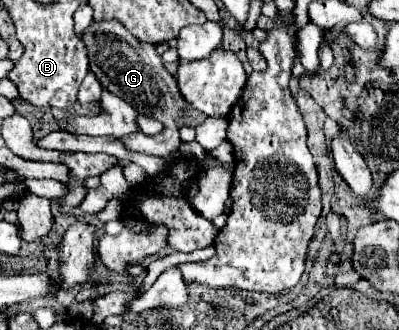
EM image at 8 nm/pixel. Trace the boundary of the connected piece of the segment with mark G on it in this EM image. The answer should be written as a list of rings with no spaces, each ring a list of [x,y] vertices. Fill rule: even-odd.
[[[92,21],[82,31],[82,43],[88,51],[90,69],[98,77],[104,89],[110,93],[116,93],[118,97],[126,99],[136,111],[144,115],[152,115],[164,123],[164,129],[158,135],[148,136],[142,132],[122,138],[122,143],[128,151],[154,155],[154,157],[168,157],[172,149],[178,149],[182,143],[178,137],[178,125],[176,121],[184,117],[184,99],[178,91],[176,79],[164,69],[160,55],[156,53],[156,47],[144,41],[138,41],[120,21]]]

